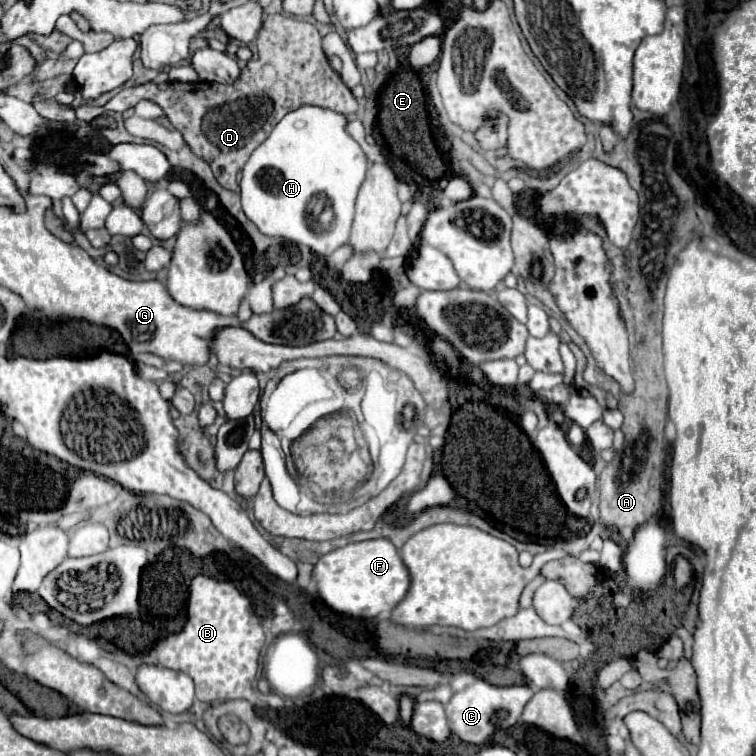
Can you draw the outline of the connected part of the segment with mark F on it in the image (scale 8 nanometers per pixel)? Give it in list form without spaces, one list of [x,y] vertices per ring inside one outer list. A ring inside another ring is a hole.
[[[386,538],[346,544],[324,554],[314,566],[314,580],[320,598],[332,610],[354,618],[376,618],[382,612],[392,612],[410,588],[410,572],[396,546]]]

